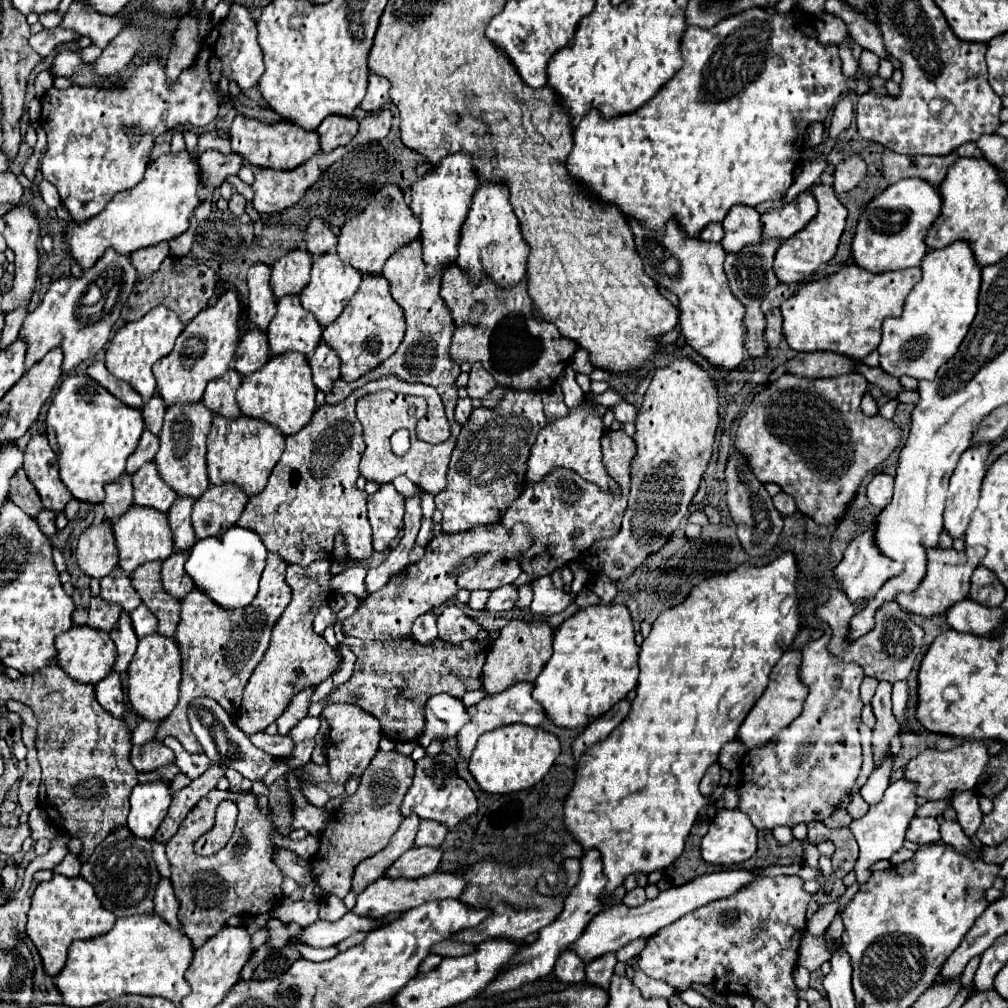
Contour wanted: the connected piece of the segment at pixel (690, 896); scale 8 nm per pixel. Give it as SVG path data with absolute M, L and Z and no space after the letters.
M746 869L710 873L710 875L702 875L702 877L698 877L686 885L670 887L670 889L662 891L656 899L646 901L644 905L638 905L638 907L618 905L618 907L606 909L604 913L600 913L600 917L596 917L596 921L592 921L592 925L588 925L588 933L584 933L584 937L580 937L580 941L576 941L576 945L572 945L572 949L576 949L582 957L588 957L588 961L592 961L604 953L618 951L620 947L628 945L630 941L634 941L638 937L650 937L652 933L674 923L682 915L706 905L708 901L730 897L732 893L736 893L736 889L742 889L752 879L754 879L754 875Z

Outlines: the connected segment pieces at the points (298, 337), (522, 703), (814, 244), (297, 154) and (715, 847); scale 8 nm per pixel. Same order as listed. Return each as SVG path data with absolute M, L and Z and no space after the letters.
M286 295L278 299L278 311L268 325L266 335L272 355L298 351L310 357L322 339L322 325L312 313L304 311L300 295Z
M518 681L514 685L510 685L508 689L504 689L502 693L494 693L486 699L482 699L480 703L468 707L470 711L470 723L464 725L464 729L460 729L458 733L458 747L460 747L460 753L468 759L478 737L486 731L492 731L496 727L502 727L502 725L508 725L508 723L526 723L526 725L534 725L538 727L544 719L546 719L546 711L542 709L542 705L538 701L532 699L532 689L534 685L528 683L528 681Z
M812 185L812 193L818 201L818 213L816 217L804 227L800 229L796 235L788 237L778 253L776 253L776 259L774 259L774 273L778 277L780 283L786 283L786 285L792 285L792 283L802 283L808 275L812 275L822 263L830 261L834 255L836 255L836 249L838 249L838 243L840 243L840 237L844 233L844 225L846 225L846 217L848 217L848 211L846 207L838 201L836 193L832 187L828 185Z
M236 115L230 127L232 135L232 151L240 153L246 161L258 167L272 167L272 169L294 169L308 161L314 153L320 151L320 135L318 131L306 131L292 121L278 121L274 125L264 125L256 119Z
M720 809L700 843L706 863L734 865L756 853L758 829L740 809Z

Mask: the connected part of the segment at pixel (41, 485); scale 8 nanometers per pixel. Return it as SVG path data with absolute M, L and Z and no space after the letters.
M36 433L28 441L24 451L24 471L40 493L44 507L50 511L64 511L72 495L58 475L58 457L44 433Z

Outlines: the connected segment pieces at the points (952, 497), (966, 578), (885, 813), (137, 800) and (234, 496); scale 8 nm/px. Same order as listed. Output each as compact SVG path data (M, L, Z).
M978 443L968 447L962 455L960 461L950 477L950 489L948 489L948 497L946 497L946 511L944 511L944 529L956 539L962 537L966 527L968 527L968 519L974 513L978 499L980 499L980 487L988 469L988 457L992 453L992 449L996 447L996 443Z
M926 547L926 555L928 555L926 577L920 581L916 591L900 591L896 601L902 605L904 611L912 611L912 613L930 617L930 615L944 613L956 601L962 601L962 599L968 597L970 577L972 577L972 571L974 571L976 565L972 563L972 559L966 557L964 551L956 551L954 547L950 547L950 549Z
M900 779L900 781L892 783L892 785L886 789L886 793L884 793L884 797L882 797L880 803L872 805L870 811L868 811L864 817L854 819L854 821L850 823L850 831L854 833L854 837L856 837L856 841L858 841L858 845L860 845L860 857L858 857L858 863L856 863L856 867L854 867L856 877L858 877L858 883L868 881L868 877L870 877L868 867L870 867L872 863L876 863L876 861L880 861L880 859L892 857L892 855L904 845L908 825L910 825L910 821L914 819L914 811L916 811L916 807L918 807L918 805L916 805L916 799L918 799L918 795L916 795L916 785L914 785L912 781L908 781L908 779Z
M156 779L150 783L136 785L130 795L130 815L128 815L128 827L136 837L150 839L162 819L168 813L172 801L170 781Z
M222 483L208 487L202 497L196 499L192 511L192 527L196 537L220 537L224 529L232 527L240 519L246 503L248 495L238 485Z

